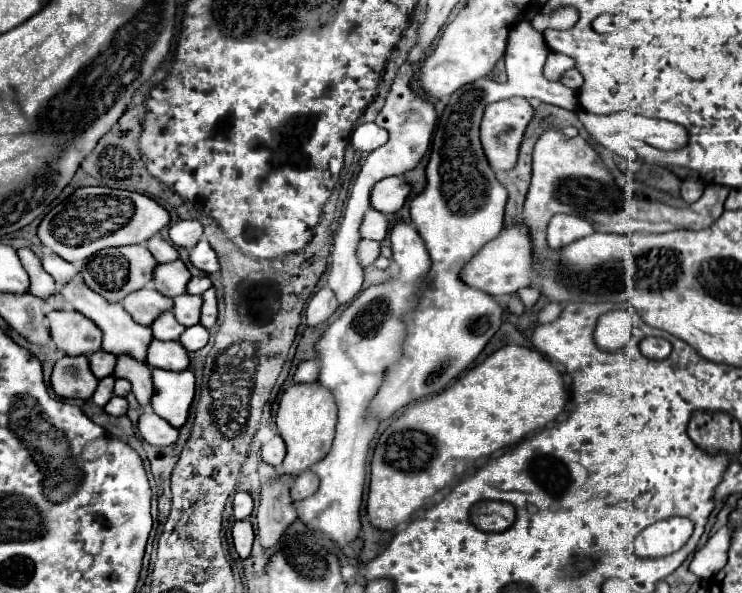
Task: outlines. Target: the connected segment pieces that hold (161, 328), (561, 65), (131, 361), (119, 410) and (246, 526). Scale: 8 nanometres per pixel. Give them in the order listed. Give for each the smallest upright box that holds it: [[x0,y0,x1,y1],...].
[[151,312,185,340],[545,56,575,80],[113,356,153,406],[105,396,127,416],[233,520,253,558]]

